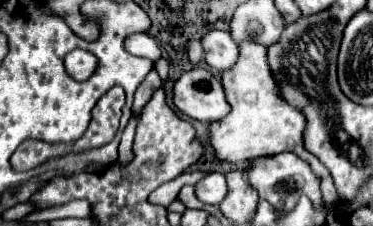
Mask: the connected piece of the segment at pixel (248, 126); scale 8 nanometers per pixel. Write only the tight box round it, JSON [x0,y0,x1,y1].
[211,41,340,206]

